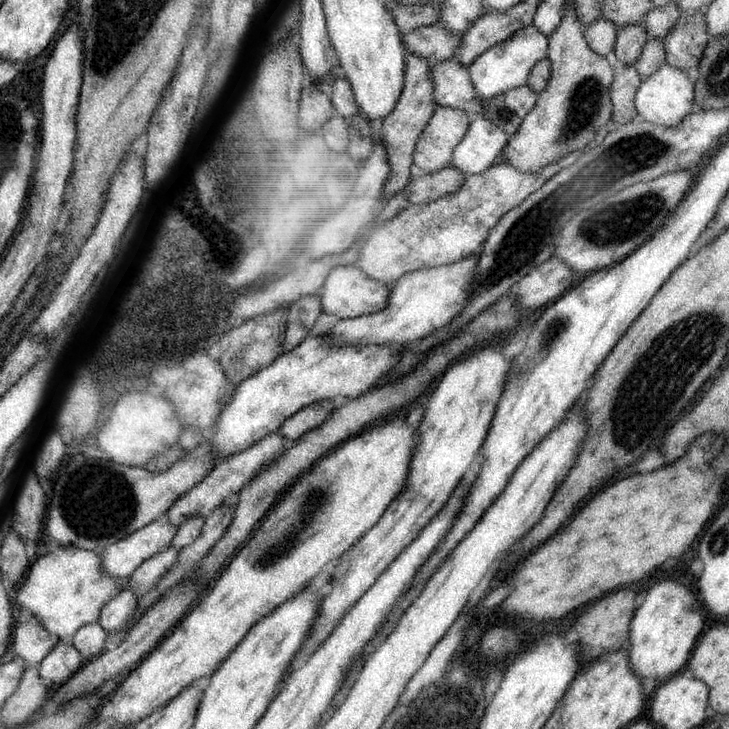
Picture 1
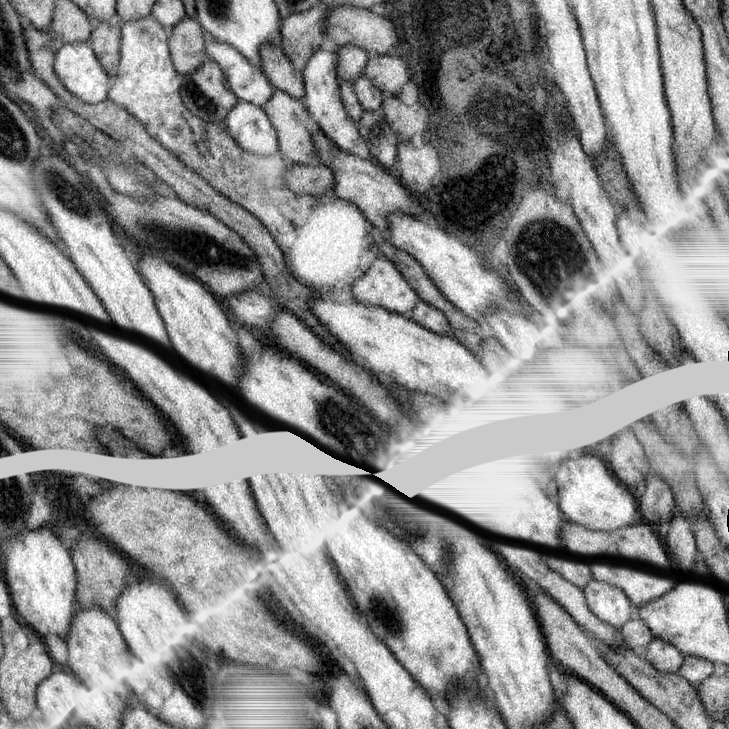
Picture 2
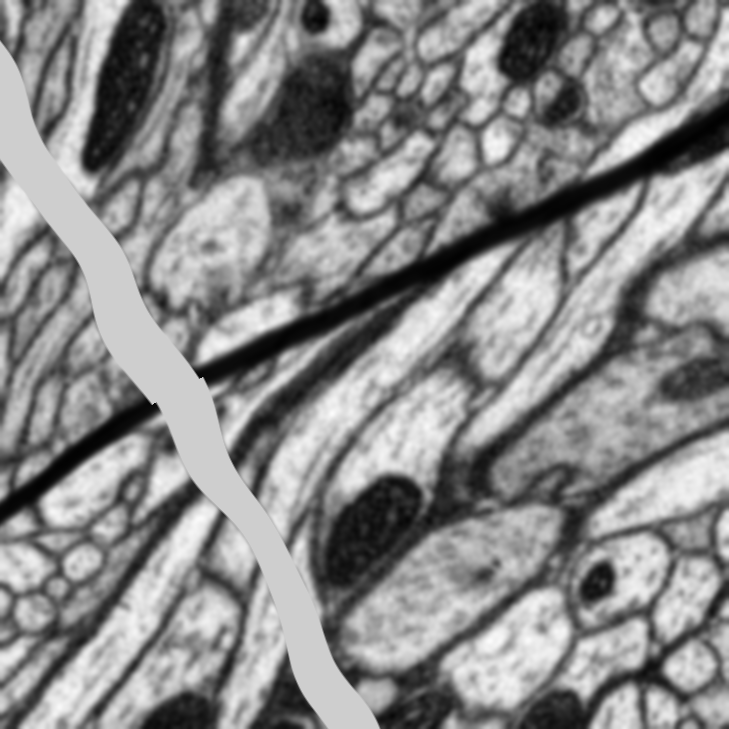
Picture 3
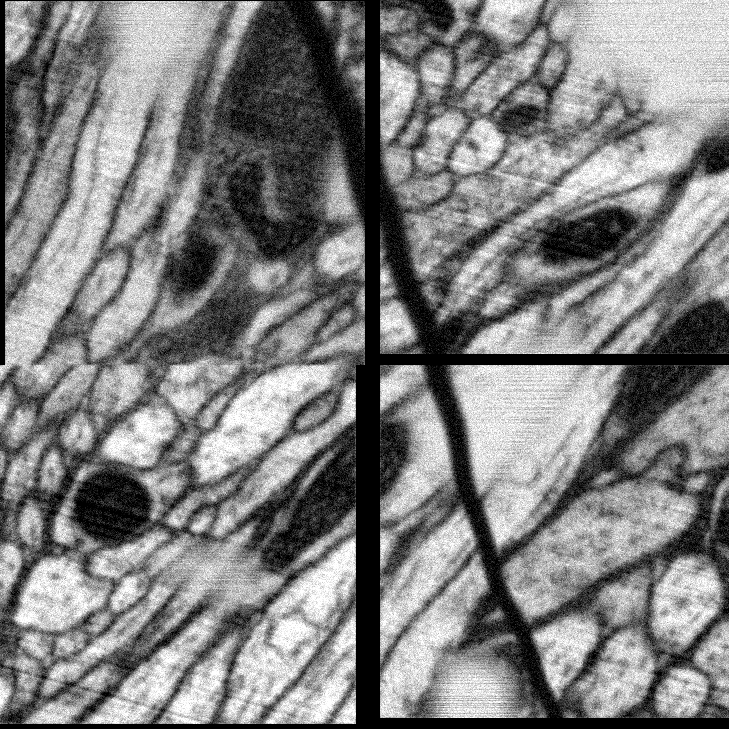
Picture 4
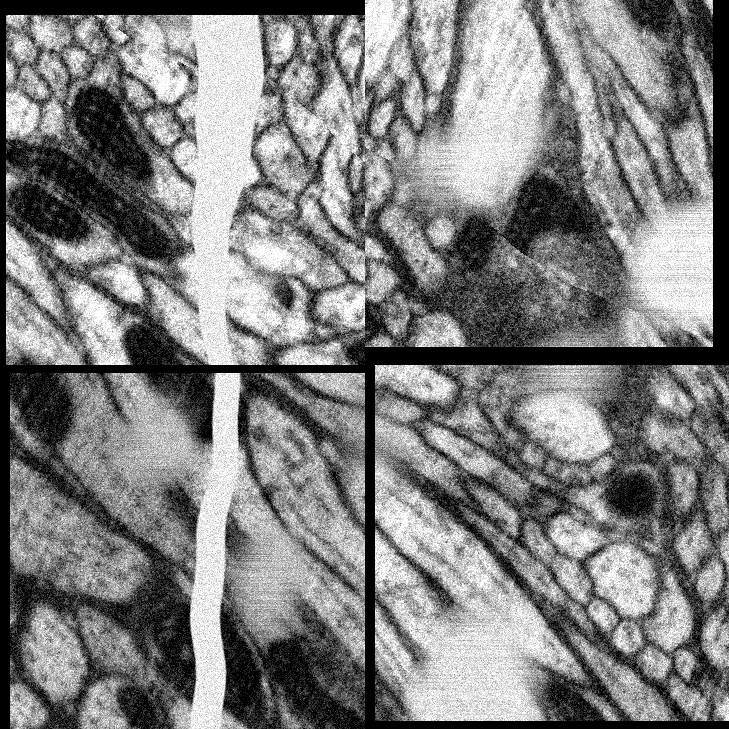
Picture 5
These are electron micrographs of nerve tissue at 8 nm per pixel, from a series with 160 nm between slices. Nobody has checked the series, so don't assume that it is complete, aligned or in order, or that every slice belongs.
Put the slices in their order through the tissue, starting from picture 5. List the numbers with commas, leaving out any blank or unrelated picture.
5, 1, 4, 2, 3

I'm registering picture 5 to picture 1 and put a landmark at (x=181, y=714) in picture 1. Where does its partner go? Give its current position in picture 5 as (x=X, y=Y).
(x=553, y=703)

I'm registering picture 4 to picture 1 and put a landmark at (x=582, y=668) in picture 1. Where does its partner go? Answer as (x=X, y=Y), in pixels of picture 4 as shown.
(x=581, y=666)

